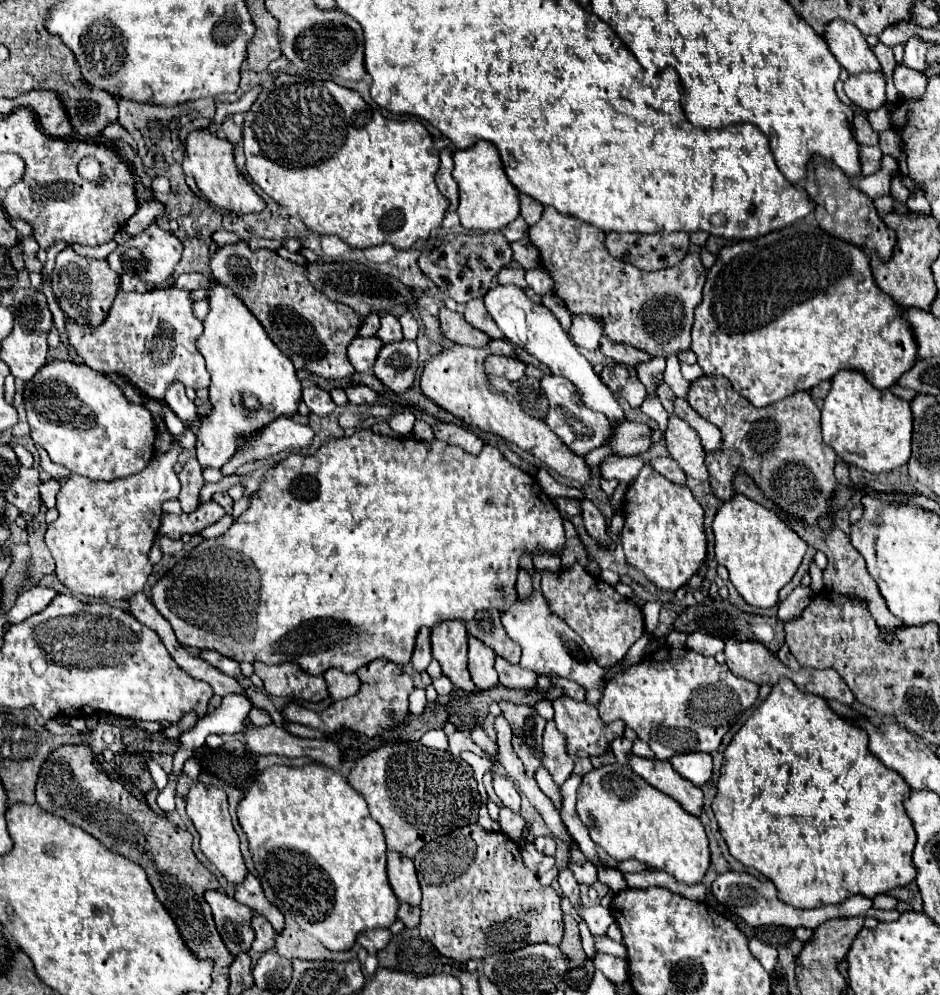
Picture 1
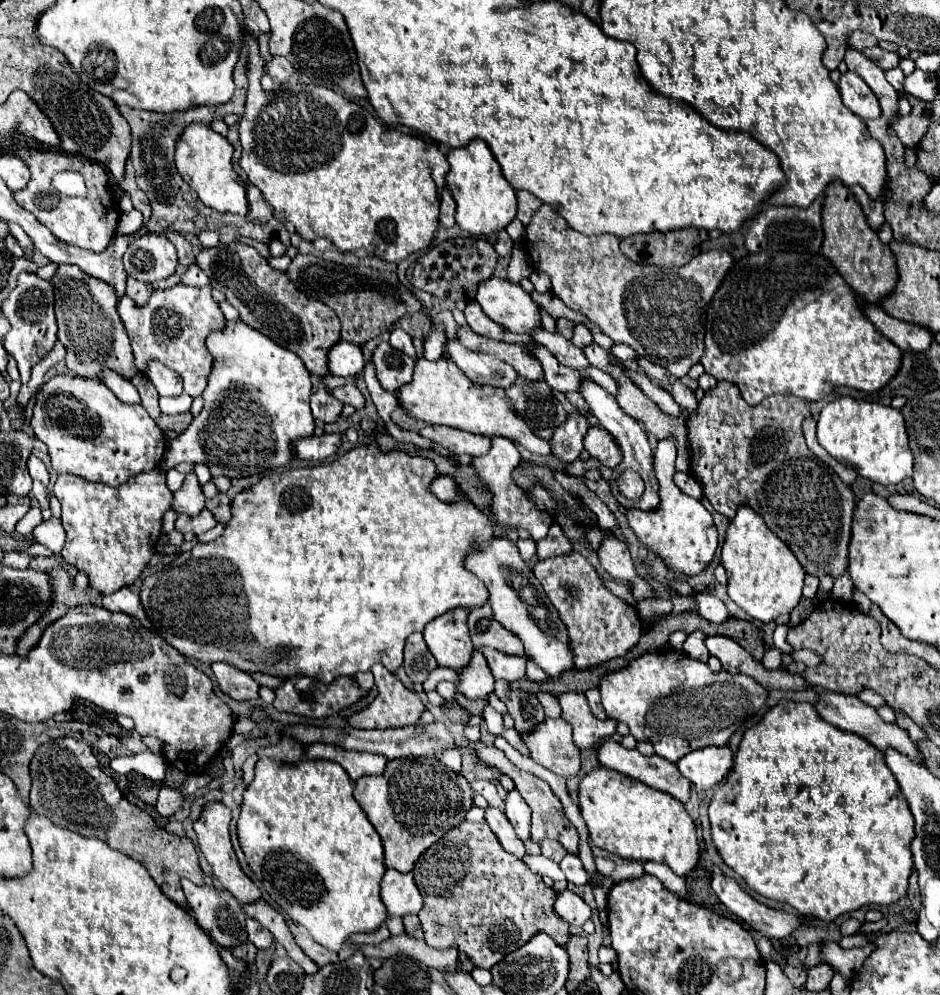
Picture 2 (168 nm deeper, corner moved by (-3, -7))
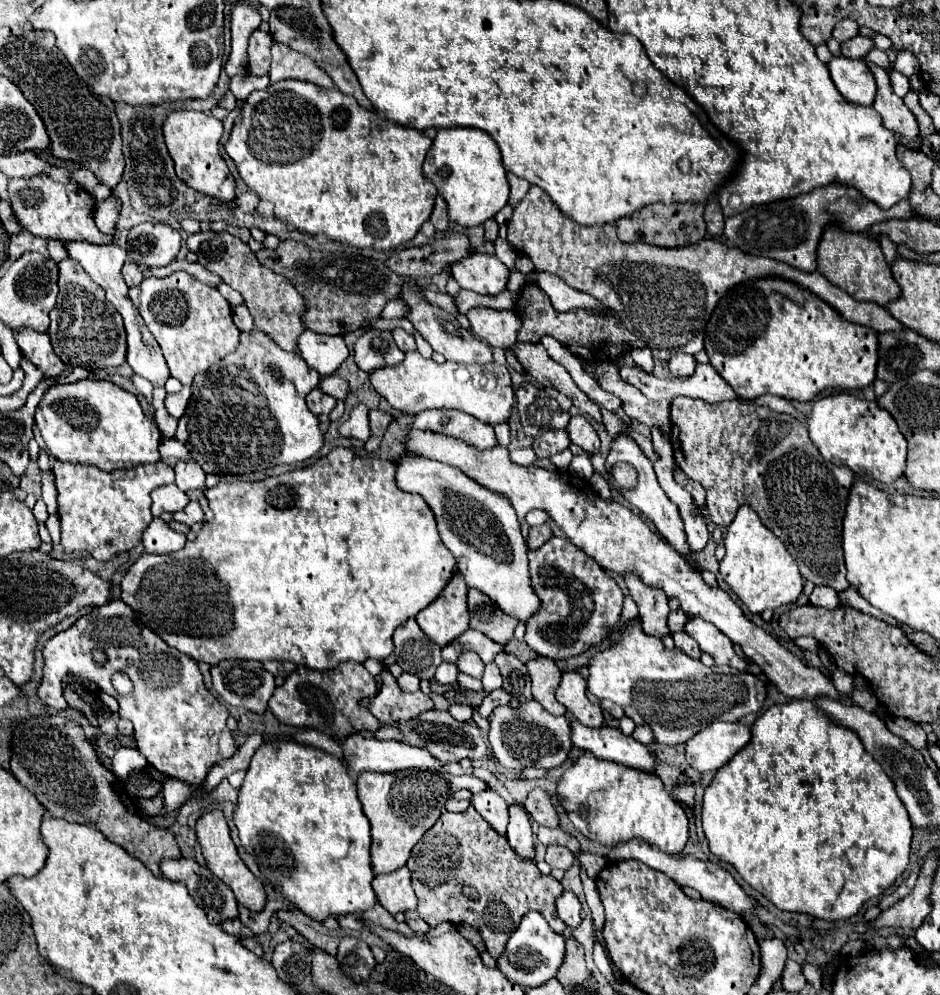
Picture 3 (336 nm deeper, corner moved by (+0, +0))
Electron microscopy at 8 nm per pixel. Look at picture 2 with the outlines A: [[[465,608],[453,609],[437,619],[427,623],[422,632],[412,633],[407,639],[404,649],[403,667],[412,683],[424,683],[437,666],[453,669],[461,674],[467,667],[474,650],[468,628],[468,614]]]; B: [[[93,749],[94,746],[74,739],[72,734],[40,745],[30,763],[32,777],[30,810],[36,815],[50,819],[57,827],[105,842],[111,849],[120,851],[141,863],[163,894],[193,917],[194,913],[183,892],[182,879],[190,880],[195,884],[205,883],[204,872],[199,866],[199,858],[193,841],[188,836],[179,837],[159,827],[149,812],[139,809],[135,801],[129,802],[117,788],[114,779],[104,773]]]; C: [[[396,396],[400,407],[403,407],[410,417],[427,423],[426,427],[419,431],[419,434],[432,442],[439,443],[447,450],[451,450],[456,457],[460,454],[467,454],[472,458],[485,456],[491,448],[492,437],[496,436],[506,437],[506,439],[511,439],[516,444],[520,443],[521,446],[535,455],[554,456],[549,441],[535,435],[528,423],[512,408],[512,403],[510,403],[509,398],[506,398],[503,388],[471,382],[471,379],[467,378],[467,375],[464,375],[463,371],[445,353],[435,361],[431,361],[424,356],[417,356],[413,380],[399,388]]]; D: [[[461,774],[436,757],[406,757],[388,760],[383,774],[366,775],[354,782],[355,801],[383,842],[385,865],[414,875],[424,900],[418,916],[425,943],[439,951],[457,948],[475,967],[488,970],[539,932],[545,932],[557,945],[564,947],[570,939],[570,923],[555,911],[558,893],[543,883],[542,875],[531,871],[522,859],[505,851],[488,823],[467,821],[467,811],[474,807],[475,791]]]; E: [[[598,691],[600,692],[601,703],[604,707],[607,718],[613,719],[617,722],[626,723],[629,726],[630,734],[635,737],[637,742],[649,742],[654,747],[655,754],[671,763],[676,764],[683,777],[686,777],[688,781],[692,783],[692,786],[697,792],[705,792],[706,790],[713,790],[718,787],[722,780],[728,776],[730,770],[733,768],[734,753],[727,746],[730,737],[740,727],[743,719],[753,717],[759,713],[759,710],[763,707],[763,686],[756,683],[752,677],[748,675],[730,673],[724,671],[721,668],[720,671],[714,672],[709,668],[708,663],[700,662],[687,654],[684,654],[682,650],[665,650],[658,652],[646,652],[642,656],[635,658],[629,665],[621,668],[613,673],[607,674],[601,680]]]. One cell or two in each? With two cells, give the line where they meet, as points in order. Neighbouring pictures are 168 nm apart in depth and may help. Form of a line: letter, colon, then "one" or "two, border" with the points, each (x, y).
A: two, border (422, 631), (423, 640), (438, 665)
B: one
C: two, border (427, 424), (454, 426), (491, 438)
D: two, border (466, 818), (431, 844), (416, 859), (411, 869), (412, 871)
E: two, border (726, 746), (704, 746), (688, 752), (675, 763)

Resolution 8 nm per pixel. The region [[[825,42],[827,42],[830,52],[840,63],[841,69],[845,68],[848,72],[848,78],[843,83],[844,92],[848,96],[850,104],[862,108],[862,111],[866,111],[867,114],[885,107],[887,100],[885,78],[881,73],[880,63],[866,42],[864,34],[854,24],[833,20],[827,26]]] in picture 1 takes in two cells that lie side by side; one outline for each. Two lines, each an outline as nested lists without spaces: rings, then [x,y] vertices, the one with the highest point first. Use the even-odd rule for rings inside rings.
[[[833,20],[827,26],[825,42],[848,75],[881,72],[880,63],[866,42],[866,37],[854,24]]]
[[[861,72],[848,75],[843,83],[850,104],[862,108],[867,114],[886,106],[886,82],[883,73]]]

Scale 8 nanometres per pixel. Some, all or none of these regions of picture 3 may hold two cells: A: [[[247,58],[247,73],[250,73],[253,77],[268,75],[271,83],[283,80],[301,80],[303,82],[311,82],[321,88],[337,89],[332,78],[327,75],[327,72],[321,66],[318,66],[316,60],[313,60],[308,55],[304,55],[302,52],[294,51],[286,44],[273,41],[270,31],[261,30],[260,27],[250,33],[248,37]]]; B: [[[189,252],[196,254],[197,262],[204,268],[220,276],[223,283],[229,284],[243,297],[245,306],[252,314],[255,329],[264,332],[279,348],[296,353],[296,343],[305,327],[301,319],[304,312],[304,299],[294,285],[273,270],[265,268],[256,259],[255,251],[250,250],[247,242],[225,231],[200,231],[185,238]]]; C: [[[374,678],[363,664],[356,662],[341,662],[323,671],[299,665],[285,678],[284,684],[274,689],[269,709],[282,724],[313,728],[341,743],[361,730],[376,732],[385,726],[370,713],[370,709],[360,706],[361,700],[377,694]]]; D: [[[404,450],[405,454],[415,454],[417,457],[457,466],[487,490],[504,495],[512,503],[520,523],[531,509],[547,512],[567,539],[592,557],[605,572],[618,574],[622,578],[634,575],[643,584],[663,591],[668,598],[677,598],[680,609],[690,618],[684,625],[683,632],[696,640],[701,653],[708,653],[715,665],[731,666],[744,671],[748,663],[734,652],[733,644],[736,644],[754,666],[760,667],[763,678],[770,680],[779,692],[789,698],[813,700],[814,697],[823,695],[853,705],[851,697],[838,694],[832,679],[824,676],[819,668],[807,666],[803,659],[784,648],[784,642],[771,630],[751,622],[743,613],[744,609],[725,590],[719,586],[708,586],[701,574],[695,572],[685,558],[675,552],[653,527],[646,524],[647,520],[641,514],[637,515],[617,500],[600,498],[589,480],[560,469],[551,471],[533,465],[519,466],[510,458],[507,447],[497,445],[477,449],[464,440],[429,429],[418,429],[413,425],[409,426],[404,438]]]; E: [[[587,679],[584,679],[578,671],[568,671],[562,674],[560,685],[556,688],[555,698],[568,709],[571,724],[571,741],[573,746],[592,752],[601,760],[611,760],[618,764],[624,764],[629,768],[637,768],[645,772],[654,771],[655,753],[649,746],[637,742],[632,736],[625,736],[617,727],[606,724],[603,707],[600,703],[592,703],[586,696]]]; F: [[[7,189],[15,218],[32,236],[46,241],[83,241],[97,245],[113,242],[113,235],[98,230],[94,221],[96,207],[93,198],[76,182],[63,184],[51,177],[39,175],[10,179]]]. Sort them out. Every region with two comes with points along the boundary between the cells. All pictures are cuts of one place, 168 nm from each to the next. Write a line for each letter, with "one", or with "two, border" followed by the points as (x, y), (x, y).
A: two, border (273, 41), (270, 49), (268, 74)
B: one
C: one
D: two, border (690, 618), (696, 616), (713, 623), (733, 643)
E: two, border (570, 718), (575, 718), (588, 727), (598, 727), (605, 724)
F: one

